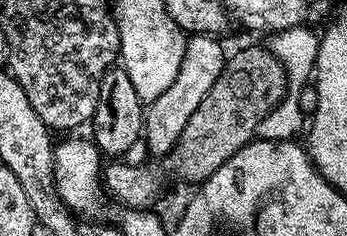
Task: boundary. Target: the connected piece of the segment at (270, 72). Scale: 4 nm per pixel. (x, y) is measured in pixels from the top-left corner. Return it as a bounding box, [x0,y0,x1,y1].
[102,46,288,210]

